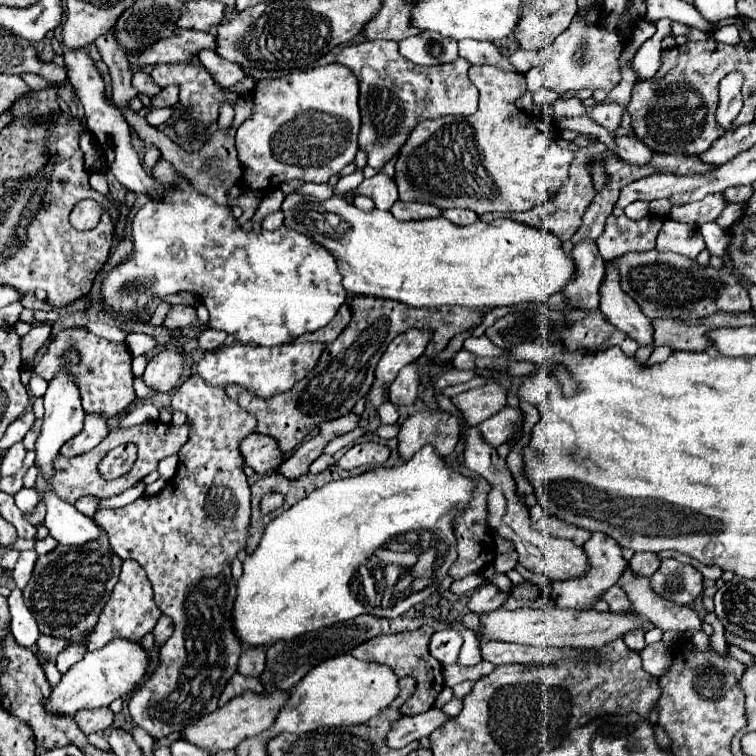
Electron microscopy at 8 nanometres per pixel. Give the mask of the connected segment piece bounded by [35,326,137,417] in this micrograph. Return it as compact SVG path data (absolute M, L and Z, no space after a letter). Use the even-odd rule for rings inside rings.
M84 326L79 329L69 328L56 334L47 347L47 353L41 357L41 361L35 365L35 371L43 375L47 381L53 379L53 375L59 371L61 365L61 355L75 347L81 355L81 365L73 367L71 373L75 375L75 381L81 387L81 399L83 399L83 409L87 413L103 413L107 417L113 417L121 411L125 411L133 401L135 401L135 375L131 371L131 351L125 345L115 345L111 341L100 339L89 332Z

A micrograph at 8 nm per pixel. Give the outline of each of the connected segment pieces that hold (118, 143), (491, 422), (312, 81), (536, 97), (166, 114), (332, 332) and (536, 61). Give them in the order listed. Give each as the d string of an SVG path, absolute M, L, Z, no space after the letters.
M69 51L63 55L63 59L67 61L67 69L69 69L69 83L75 87L79 101L83 103L85 109L85 119L87 119L87 127L93 133L93 137L97 139L103 157L107 161L107 169L113 171L113 175L119 179L119 183L133 191L133 193L145 193L149 197L159 197L159 181L155 181L153 175L147 175L139 163L137 151L131 147L131 139L129 139L129 125L123 117L123 113L115 107L109 107L105 103L105 85L101 79L99 69L95 67L93 59L85 53L85 51Z
M505 407L503 411L499 411L497 415L489 417L487 421L479 423L479 431L485 437L487 443L491 445L501 445L505 443L515 431L519 431L523 427L523 411L517 407Z
M345 65L295 69L273 81L261 79L255 87L253 117L235 135L239 161L245 167L245 187L269 193L295 177L327 183L329 177L353 163L359 151L357 135L361 125L357 99L359 81Z
M541 87L533 93L533 102L536 106L549 105L558 98L559 93L551 89L545 89L545 87Z
M163 107L163 109L153 109L151 111L151 125L153 127L159 127L161 123L165 123L169 117L171 117L171 107Z
M347 303L341 305L339 313L323 327L317 329L315 333L305 333L303 337L299 337L299 341L321 341L321 343L331 343L335 341L335 337L339 337L339 333L349 325L351 321L351 307Z
M519 48L509 57L509 61L517 71L526 73L541 63L542 56L536 51L528 51Z

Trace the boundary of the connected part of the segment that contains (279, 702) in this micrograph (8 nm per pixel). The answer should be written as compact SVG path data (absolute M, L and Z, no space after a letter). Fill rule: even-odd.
M289 691L287 693L243 693L243 697L235 697L231 699L227 705L219 707L217 711L209 713L207 717L201 717L195 725L189 725L183 731L183 737L193 743L199 745L205 751L217 753L221 749L233 749L237 747L241 741L245 741L247 737L255 737L267 729L271 729L271 725L275 723L275 717L279 715L279 711L283 709L283 705L289 701Z

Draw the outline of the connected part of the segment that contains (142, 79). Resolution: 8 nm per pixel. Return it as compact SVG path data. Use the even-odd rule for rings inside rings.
M143 71L133 73L133 85L135 85L137 93L147 95L147 97L153 97L153 95L157 95L161 91L161 87L155 81L151 81L151 77L147 73L143 73Z

